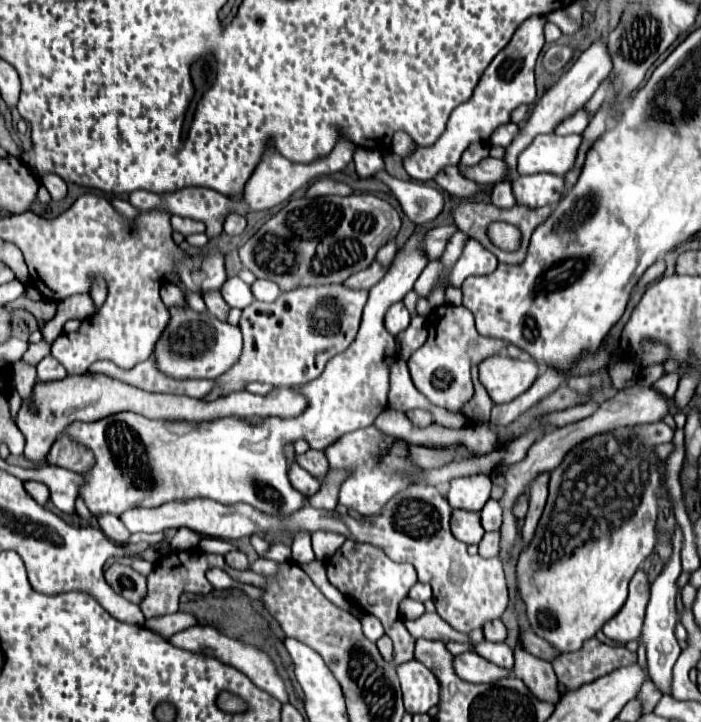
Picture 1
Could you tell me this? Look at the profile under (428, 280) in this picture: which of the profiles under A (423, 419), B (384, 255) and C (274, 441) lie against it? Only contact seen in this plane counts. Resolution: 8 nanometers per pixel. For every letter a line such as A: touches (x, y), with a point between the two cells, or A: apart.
A: apart
B: apart
C: touches (419, 274)

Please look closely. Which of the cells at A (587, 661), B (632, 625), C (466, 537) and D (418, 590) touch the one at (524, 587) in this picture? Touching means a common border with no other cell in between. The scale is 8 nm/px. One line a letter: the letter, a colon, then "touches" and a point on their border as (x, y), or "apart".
A: touches (576, 650)
B: touches (625, 599)
C: apart
D: apart

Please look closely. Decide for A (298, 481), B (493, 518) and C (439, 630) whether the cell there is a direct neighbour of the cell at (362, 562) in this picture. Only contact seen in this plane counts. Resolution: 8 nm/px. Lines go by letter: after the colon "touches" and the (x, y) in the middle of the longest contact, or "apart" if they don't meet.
A: apart
B: apart
C: touches (408, 630)

